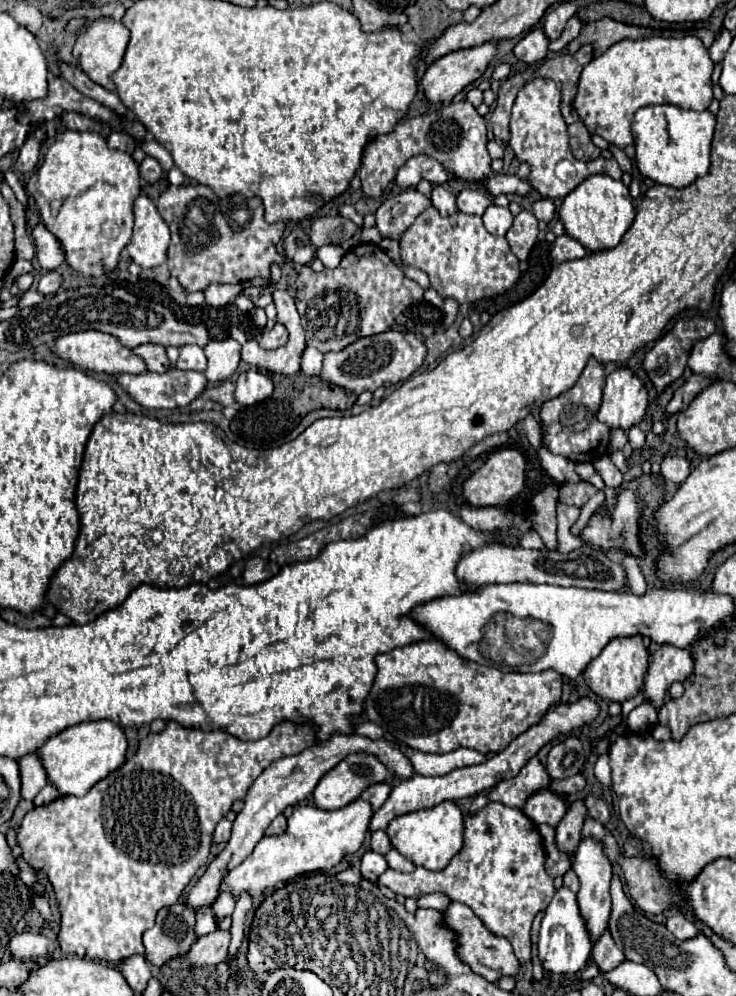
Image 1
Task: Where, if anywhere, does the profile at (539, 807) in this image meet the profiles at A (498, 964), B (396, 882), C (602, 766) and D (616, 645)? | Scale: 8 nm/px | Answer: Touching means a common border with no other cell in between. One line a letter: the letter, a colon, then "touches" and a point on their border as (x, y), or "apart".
A: apart
B: touches (529, 818)
C: apart
D: apart

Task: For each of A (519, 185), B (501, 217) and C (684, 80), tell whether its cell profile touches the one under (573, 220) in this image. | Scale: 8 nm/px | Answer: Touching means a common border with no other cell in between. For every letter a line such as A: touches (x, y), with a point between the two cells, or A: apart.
A: apart
B: apart
C: apart

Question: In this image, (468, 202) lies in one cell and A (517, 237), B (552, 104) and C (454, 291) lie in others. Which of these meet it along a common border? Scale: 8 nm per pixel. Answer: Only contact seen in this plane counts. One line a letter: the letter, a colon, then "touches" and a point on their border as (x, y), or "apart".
A: apart
B: apart
C: touches (469, 213)

